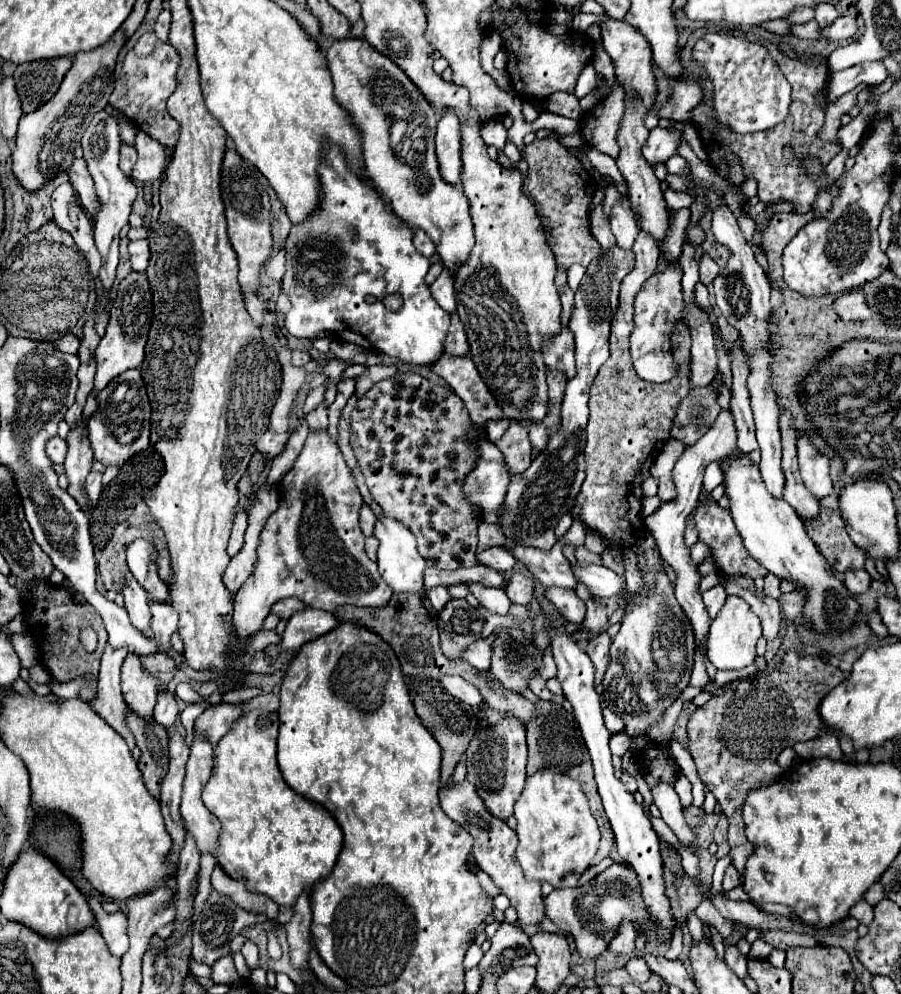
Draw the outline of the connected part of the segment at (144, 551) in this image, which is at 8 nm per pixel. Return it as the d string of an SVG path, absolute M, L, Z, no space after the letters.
M134 540L128 550L128 566L132 570L132 574L136 576L136 580L142 584L142 588L148 592L150 600L168 600L170 592L168 586L160 580L158 576L158 566L156 566L156 550L154 546L150 546L150 542L146 540Z

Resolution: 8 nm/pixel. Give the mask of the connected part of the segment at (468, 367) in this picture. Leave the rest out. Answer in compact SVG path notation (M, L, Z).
M442 354L438 358L438 366L430 366L432 372L442 376L452 390L462 398L466 408L470 410L470 418L474 424L484 428L486 420L500 420L502 410L494 402L488 386L482 382L474 362L470 356L454 358L452 354Z

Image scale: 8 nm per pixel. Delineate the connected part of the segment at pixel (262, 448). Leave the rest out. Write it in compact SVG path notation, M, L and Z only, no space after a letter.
M266 432L266 434L258 440L256 450L258 450L258 452L262 452L264 456L268 456L268 458L274 458L274 456L278 456L278 454L284 450L288 436L290 436L288 432L284 432L284 434Z

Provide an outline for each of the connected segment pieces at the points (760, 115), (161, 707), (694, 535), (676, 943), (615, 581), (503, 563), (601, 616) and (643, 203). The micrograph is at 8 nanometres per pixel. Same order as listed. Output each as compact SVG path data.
M708 32L694 46L694 62L708 72L714 82L714 108L720 122L734 132L748 134L767 130L784 122L790 112L790 84L782 76L770 52L742 36Z
M160 690L154 706L154 720L166 728L172 728L176 718L178 718L178 706L174 694L170 694L168 690Z
M696 508L692 510L692 512L688 515L686 519L686 527L684 533L685 544L690 548L698 541L698 531L695 528L693 522L693 516L696 512Z
M687 920L685 921L685 924L675 926L674 938L671 941L670 950L664 955L666 959L674 960L677 959L681 954L683 949L682 928L684 925L687 925Z
M572 562L570 566L576 582L584 584L592 596L596 598L620 596L624 580L618 578L612 570L596 564L586 564L586 562Z
M488 548L488 550L480 552L476 556L476 560L478 560L478 564L488 566L488 568L498 570L498 572L510 572L516 564L514 556L510 552L506 552L504 548Z
M590 598L590 600L586 600L586 608L588 608L588 612L586 612L586 620L584 620L582 630L598 632L606 624L606 620L608 620L606 606L602 602L598 602L596 598Z
M624 110L622 126L618 130L620 156L618 156L616 164L628 182L628 198L630 198L632 210L640 216L642 230L652 234L656 238L656 242L662 246L662 240L668 232L668 208L666 208L666 202L664 202L664 196L660 190L660 180L656 178L654 170L650 170L650 166L646 164L646 160L642 158L642 152L640 152L650 134L650 130L644 126L644 118L646 118L646 114L642 114L642 110Z

